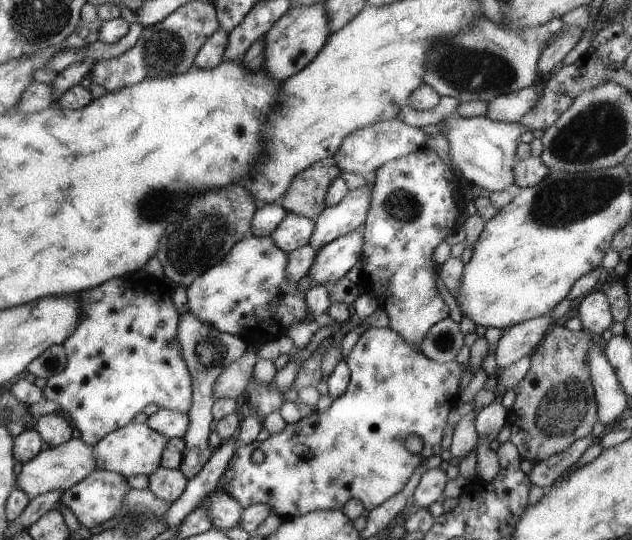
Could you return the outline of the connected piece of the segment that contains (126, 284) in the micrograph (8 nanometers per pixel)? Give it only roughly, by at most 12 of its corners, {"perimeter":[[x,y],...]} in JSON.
{"perimeter":[[173,289],[78,295],[44,398],[95,446],[150,404],[187,414]]}

